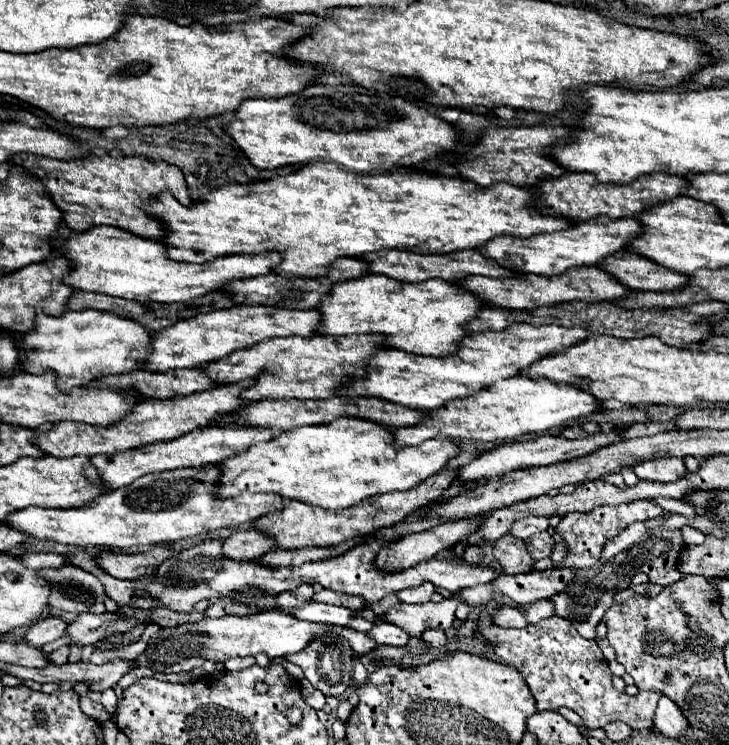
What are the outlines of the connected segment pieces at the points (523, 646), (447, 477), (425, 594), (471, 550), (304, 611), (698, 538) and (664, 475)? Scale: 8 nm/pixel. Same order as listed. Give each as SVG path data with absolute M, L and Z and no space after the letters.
M554 615L522 629L500 629L490 625L482 631L482 635L488 643L492 643L494 653L502 663L512 665L524 675L536 699L538 711L568 707L582 717L586 729L598 729L612 721L624 721L632 729L652 727L654 707L662 695L640 691L638 697L630 697L624 691L614 689L608 661L596 641L584 639L572 625L566 623L566 619Z
M442 469L438 475L432 475L430 479L426 479L426 483L422 483L422 487L414 487L414 491L376 495L374 499L366 499L354 507L346 507L346 509L338 509L338 511L326 511L320 507L310 507L308 503L298 503L298 501L286 499L286 505L282 511L274 511L270 515L256 519L254 529L274 537L276 545L282 549L340 545L352 537L362 537L376 529L400 523L406 515L414 513L418 507L426 507L428 503L436 501L442 495L442 491L448 489L456 481L456 477L458 477L458 469Z
M422 585L422 587L412 587L406 591L398 591L398 599L402 603L426 603L430 601L430 595L434 593L434 585Z
M468 545L468 547L466 547L466 551L464 551L464 561L466 561L466 563L470 563L470 565L480 563L480 561L482 561L482 557L484 557L484 553L482 553L482 549L480 549L478 545Z
M306 603L300 609L292 609L290 615L296 619L304 619L310 623L324 623L324 625L346 625L352 621L352 613L346 607L336 607L336 605L326 605L326 603Z
M684 527L682 529L682 537L686 545L702 545L704 543L704 533L692 529L692 527Z
M658 457L658 459L638 463L634 467L634 473L646 481L672 483L682 479L682 475L686 473L686 467L680 457Z

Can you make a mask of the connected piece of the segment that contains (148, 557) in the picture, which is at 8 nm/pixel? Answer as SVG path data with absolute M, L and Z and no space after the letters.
M156 547L150 553L140 553L140 555L124 555L124 553L112 553L112 551L102 551L96 555L98 567L116 577L116 579L130 579L136 581L138 577L150 577L154 575L154 567L158 567L160 561L168 559L174 551L166 547Z

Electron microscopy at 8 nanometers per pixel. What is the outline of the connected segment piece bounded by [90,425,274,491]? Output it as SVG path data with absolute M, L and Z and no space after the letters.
M204 427L190 431L170 443L152 443L150 447L138 447L134 451L120 451L114 455L94 455L90 457L90 463L98 471L98 479L104 485L106 491L114 491L118 487L134 483L138 477L146 473L158 473L158 471L172 471L178 467L206 467L220 463L220 459L228 459L230 455L238 455L246 451L250 445L260 441L270 441L274 433L270 429L252 429L252 427Z

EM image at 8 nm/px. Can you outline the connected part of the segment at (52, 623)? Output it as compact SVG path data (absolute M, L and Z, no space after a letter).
M50 615L42 621L36 621L28 633L26 633L26 643L34 645L34 647L42 647L50 641L56 641L58 637L62 637L66 633L66 621L60 615Z

